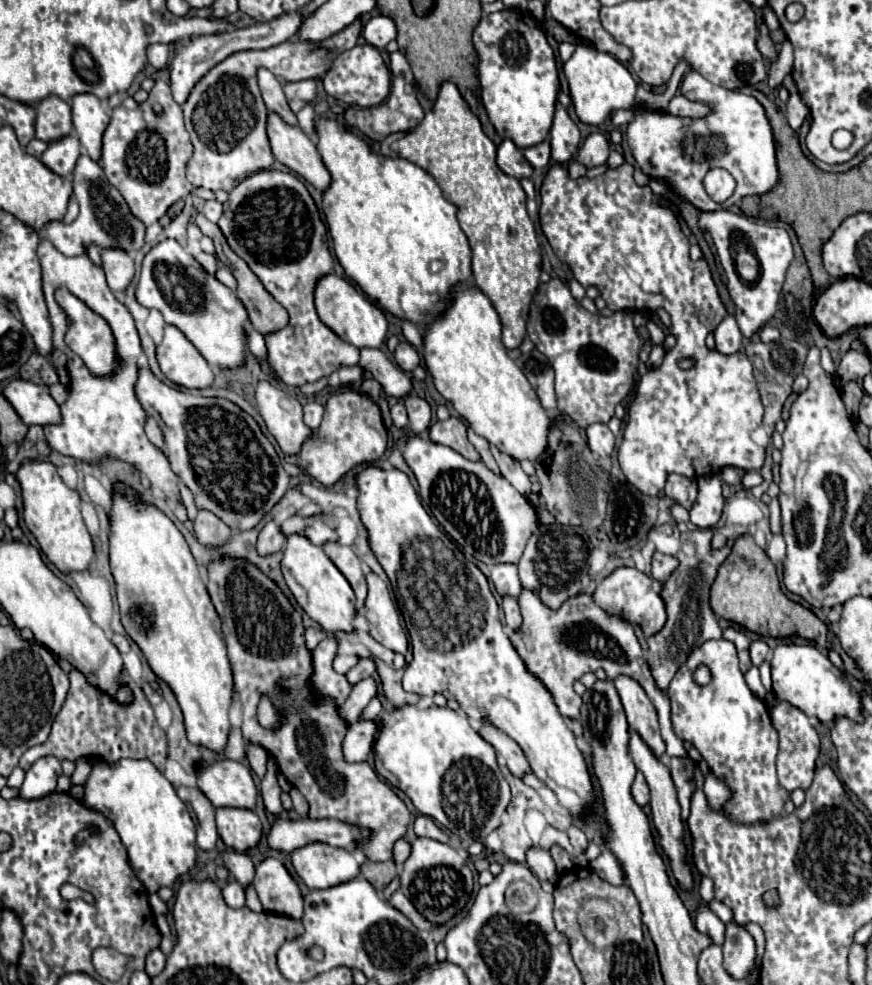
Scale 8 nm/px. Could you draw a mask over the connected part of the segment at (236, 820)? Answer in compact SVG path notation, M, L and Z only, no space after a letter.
M216 808L218 834L226 848L246 852L262 838L262 822L252 810L244 808Z

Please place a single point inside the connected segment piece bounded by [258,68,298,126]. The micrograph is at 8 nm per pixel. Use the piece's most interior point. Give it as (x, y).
(272, 93)

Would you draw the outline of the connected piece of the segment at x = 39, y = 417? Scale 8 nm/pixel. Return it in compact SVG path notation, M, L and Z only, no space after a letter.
M14 378L6 384L4 396L14 406L14 410L22 418L22 422L28 426L32 426L32 424L46 426L46 424L62 422L60 406L50 396L48 386L38 386L28 380Z

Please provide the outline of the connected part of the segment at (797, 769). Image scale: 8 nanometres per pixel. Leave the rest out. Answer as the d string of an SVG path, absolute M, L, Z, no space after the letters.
M778 702L772 710L770 710L770 718L772 724L780 736L780 750L778 750L778 780L780 784L792 792L796 788L806 790L812 784L812 776L814 776L814 764L820 752L820 740L818 734L814 730L814 726L810 724L808 716L798 710L796 706L792 706L790 702Z

